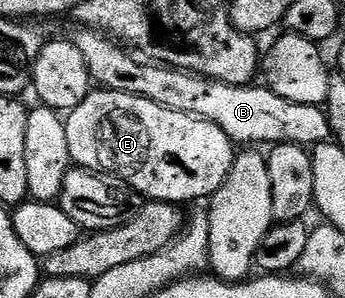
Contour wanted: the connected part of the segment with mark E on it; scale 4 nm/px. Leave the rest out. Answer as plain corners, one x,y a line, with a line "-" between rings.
102,88
92,89
91,93
85,96
85,100
81,104
77,104
77,108
69,111
65,121
67,123
67,135
69,136
69,152
71,153
72,163
76,167
102,172
107,176
114,176
118,181
134,188
138,194
142,194
144,199
153,202
184,204
183,202
195,202
198,198
203,198
203,200
210,199
211,195
216,194
221,188
221,184
225,184
225,180
231,171
231,165
235,163
236,147
233,145
231,138
225,136
225,132
217,124
206,122
204,118
196,118
193,114
173,112
153,100
142,98
141,96
133,96
125,92
105,90

